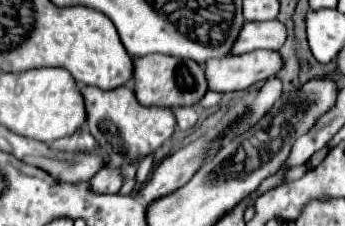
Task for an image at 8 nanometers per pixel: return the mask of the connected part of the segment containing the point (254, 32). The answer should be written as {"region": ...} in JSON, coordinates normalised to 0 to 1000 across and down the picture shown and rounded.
{"region":[[[780,88],[780,97],[710,97],[699,142],[693,142],[693,177],[681,177],[670,239],[710,239],[710,230],[733,230],[733,221],[809,221],[820,204],[832,168],[832,133],[809,88]]]}

